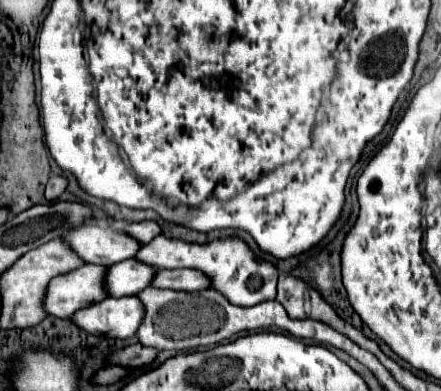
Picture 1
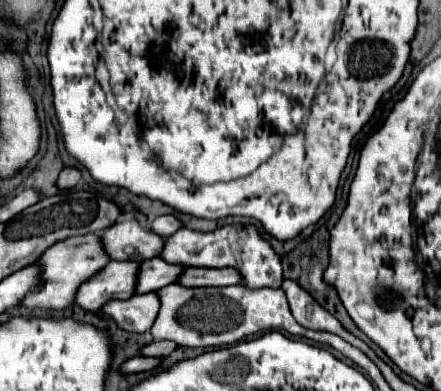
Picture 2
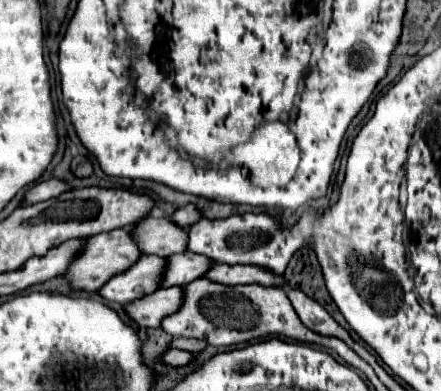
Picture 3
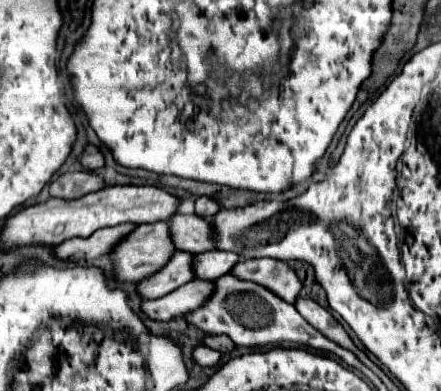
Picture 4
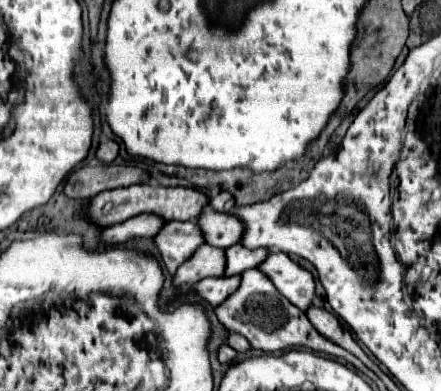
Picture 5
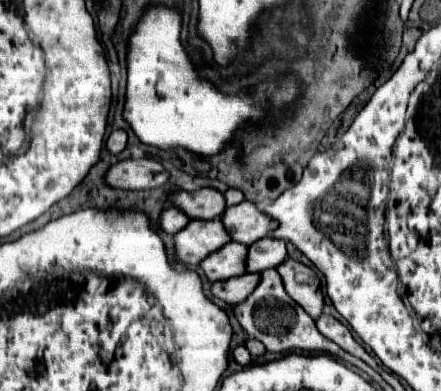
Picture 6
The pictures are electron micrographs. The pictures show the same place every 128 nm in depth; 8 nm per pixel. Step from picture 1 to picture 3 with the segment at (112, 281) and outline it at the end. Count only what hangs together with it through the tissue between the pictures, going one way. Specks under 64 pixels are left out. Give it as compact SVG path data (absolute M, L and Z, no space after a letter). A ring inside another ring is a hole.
M180 254L180 256L172 256L168 258L168 270L164 276L164 286L182 286L182 284L190 284L196 278L202 278L216 262L208 256L200 256L200 254Z

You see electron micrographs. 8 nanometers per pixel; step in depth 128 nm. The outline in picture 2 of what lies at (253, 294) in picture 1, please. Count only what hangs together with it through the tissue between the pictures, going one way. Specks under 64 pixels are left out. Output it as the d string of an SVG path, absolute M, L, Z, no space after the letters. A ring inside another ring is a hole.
M230 224L216 228L212 232L198 232L190 228L180 228L176 234L166 238L164 252L160 254L164 260L184 266L204 266L204 268L236 268L242 274L242 284L248 288L278 288L282 284L282 260L280 254L270 246L270 242L262 236L260 228L254 224Z

